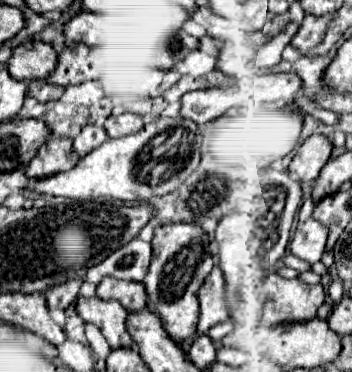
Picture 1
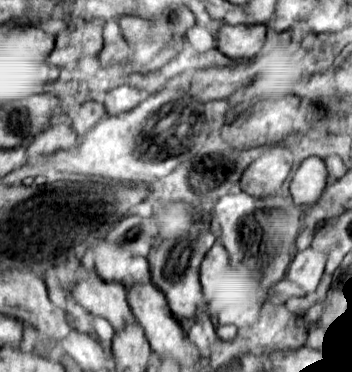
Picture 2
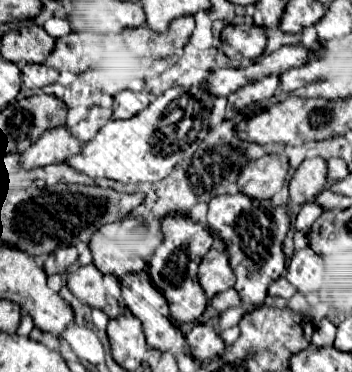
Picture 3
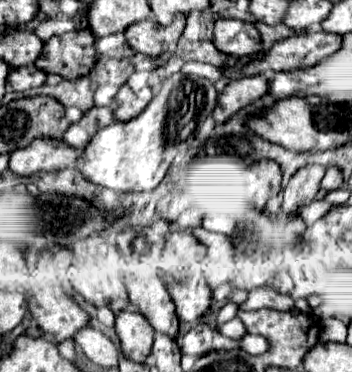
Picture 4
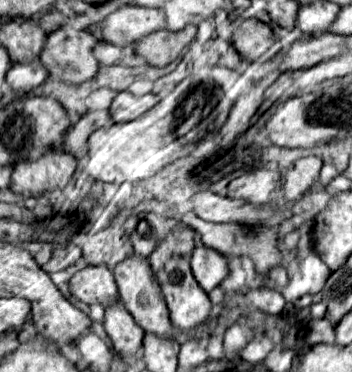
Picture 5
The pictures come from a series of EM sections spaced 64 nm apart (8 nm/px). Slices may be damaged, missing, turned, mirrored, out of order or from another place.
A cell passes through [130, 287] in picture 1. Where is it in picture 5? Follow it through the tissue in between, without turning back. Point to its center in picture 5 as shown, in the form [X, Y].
[112, 245]

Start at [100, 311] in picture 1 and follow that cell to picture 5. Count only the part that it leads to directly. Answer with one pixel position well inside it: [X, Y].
[93, 284]

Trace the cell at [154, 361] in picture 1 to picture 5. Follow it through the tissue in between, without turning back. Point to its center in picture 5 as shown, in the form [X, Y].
[141, 295]

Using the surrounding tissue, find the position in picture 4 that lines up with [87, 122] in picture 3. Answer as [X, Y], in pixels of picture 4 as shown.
[81, 122]

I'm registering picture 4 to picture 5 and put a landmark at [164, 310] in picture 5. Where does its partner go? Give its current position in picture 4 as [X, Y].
[172, 308]

